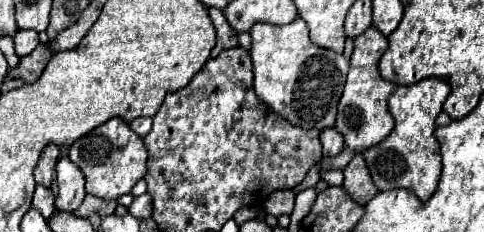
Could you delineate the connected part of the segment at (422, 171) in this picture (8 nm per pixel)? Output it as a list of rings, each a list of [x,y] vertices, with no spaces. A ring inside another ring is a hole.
[[[428,77],[414,85],[394,89],[394,93],[388,99],[390,113],[396,121],[394,131],[382,143],[362,151],[370,175],[380,191],[410,189],[422,201],[428,201],[432,197],[432,193],[438,187],[442,171],[440,145],[434,137],[434,129],[436,129],[436,117],[442,111],[448,93],[450,93],[448,83],[438,77]]]

